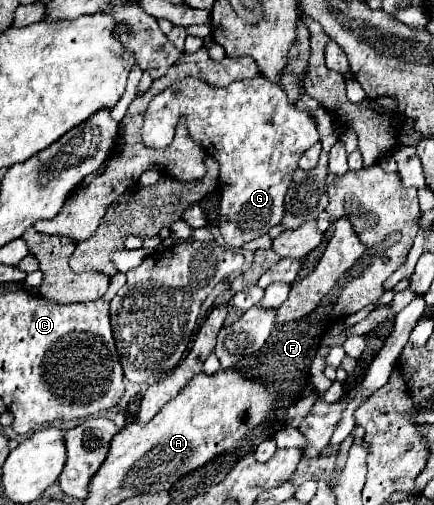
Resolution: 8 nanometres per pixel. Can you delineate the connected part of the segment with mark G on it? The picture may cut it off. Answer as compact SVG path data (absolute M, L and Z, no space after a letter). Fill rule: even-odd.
M257 75L253 79L233 81L229 87L211 87L199 79L185 79L185 123L189 135L203 145L203 149L213 155L221 165L219 189L221 189L221 223L219 231L225 237L229 249L239 249L243 243L265 235L271 227L279 225L285 215L285 193L297 169L299 157L313 145L319 143L319 133L315 119L309 111L299 111L287 101L281 87L269 83L265 77Z

